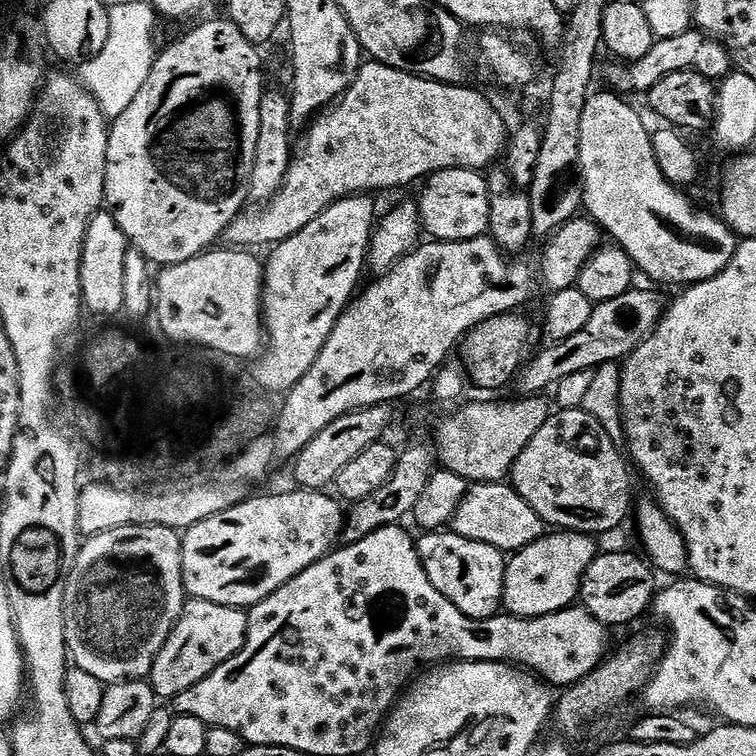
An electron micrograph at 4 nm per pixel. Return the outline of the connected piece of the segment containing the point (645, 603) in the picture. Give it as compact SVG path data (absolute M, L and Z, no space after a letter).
M608 552L597 555L596 561L586 570L584 581L580 584L579 599L586 611L600 624L628 624L636 620L645 611L651 609L653 599L658 591L657 573L650 567L649 561L643 555L635 556L632 552Z

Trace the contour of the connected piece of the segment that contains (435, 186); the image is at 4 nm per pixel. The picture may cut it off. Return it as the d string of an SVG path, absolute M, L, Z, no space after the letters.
M443 168L423 181L418 203L420 222L433 241L473 240L485 235L490 222L488 181L475 168Z

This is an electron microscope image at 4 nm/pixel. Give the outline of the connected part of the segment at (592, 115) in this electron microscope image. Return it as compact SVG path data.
M600 90L600 93L589 95L586 102L586 110L582 110L582 146L580 147L580 179L584 185L584 203L583 211L587 213L591 219L600 225L605 233L608 232L613 236L615 243L624 251L624 253L632 259L633 265L637 269L640 268L652 280L657 280L660 284L680 284L679 286L687 286L697 284L698 282L706 282L710 278L714 278L722 270L726 270L726 266L734 258L736 253L736 245L738 237L719 215L711 216L708 212L699 212L686 197L679 187L670 183L659 169L658 162L655 161L654 146L652 145L652 132L650 128L644 125L644 120L627 104L623 95L617 94L611 90Z

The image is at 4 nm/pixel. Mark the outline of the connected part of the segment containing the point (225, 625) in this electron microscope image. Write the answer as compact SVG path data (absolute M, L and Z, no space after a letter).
M189 599L178 622L172 627L166 646L154 658L150 683L161 701L168 702L190 690L202 678L214 674L222 662L230 662L248 637L248 612L242 608L222 606L218 602Z

